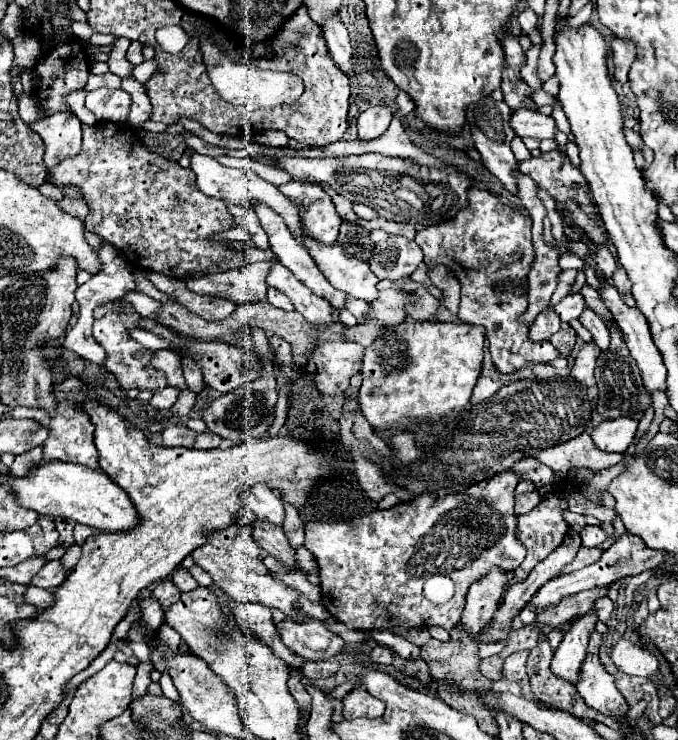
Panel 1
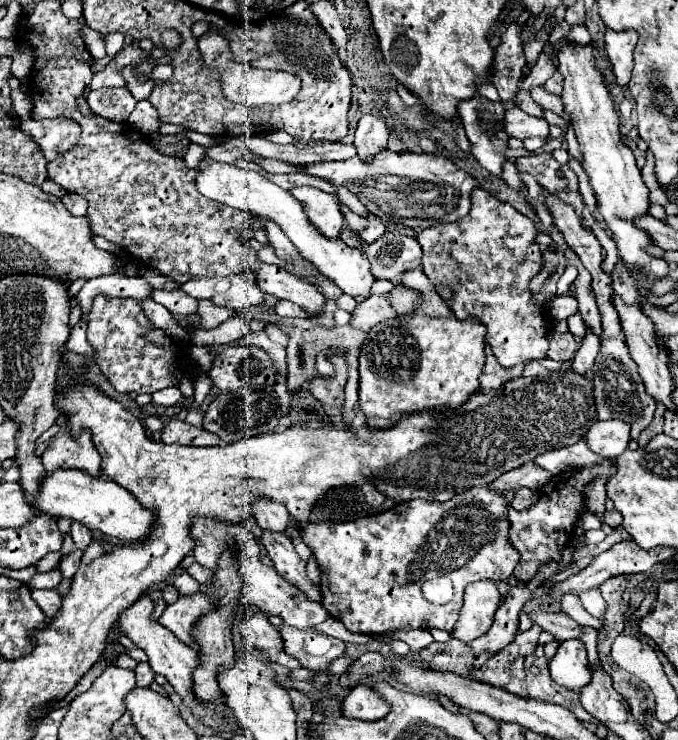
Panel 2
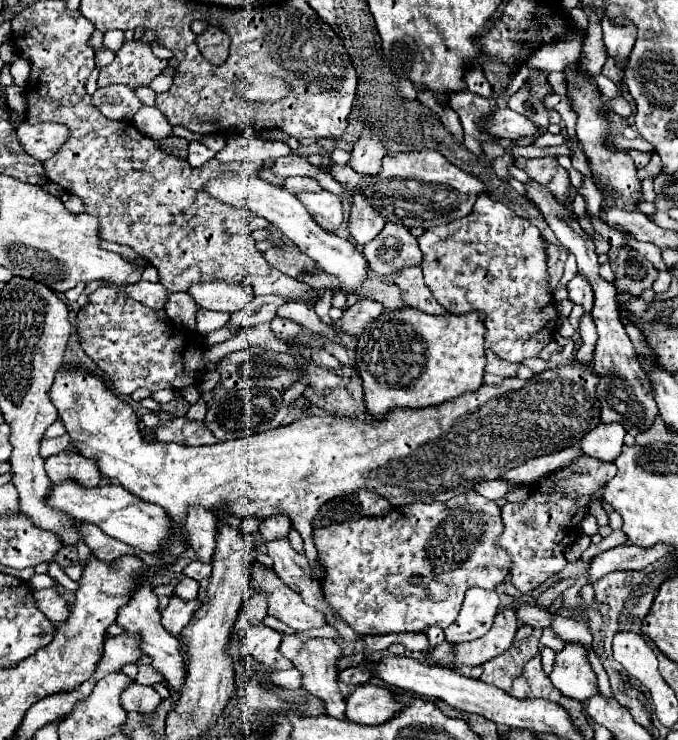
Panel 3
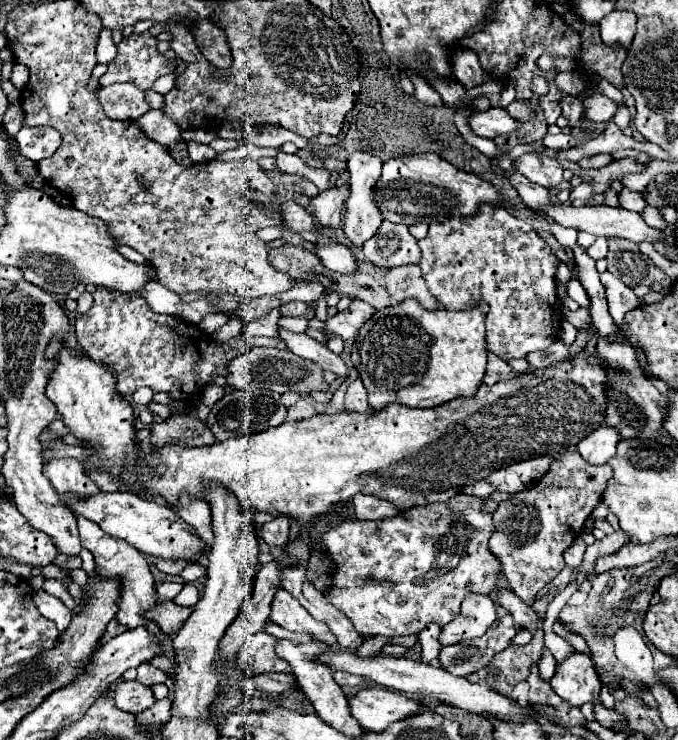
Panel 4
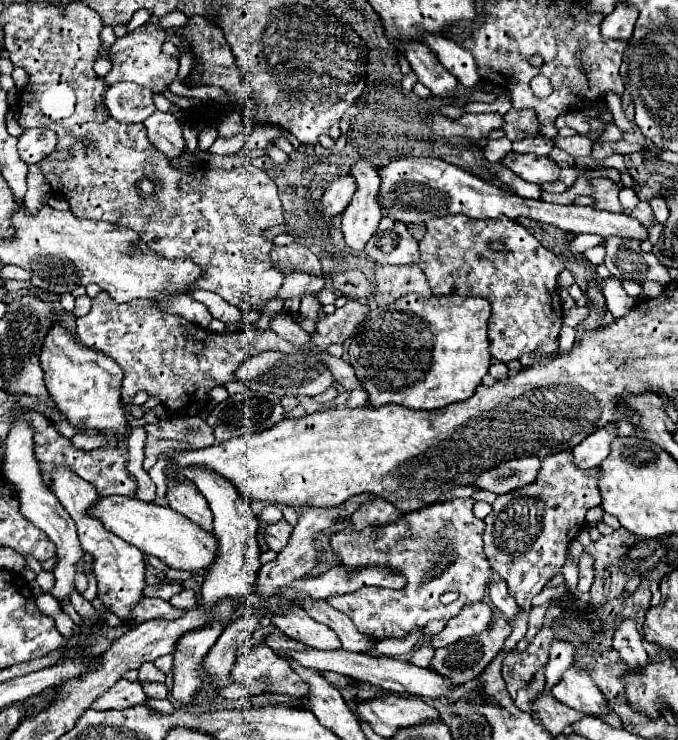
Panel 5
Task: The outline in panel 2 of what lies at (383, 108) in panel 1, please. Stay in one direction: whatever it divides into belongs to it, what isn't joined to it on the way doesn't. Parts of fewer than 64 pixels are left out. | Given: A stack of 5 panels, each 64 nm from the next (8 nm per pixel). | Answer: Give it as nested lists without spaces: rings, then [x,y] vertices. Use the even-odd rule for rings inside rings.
[[[364,114],[356,128],[356,148],[360,160],[370,160],[374,154],[382,152],[388,140],[388,124],[380,114]]]

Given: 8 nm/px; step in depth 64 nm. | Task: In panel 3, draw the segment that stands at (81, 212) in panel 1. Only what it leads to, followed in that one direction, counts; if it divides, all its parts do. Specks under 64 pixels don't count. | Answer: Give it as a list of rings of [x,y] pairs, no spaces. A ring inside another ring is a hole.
[[[64,194],[64,196],[62,196],[62,202],[64,203],[64,206],[68,208],[70,212],[74,212],[74,214],[84,212],[84,202],[82,202],[82,200],[78,200],[78,196]]]

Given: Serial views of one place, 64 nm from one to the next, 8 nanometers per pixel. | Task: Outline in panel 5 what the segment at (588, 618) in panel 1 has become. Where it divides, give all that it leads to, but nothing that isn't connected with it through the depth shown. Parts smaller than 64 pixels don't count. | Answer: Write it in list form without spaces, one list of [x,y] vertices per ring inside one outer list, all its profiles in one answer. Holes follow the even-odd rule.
[[[572,664],[562,680],[552,688],[552,694],[562,702],[568,704],[574,710],[580,710],[584,714],[608,714],[608,704],[600,688],[590,676],[590,670],[586,666]]]

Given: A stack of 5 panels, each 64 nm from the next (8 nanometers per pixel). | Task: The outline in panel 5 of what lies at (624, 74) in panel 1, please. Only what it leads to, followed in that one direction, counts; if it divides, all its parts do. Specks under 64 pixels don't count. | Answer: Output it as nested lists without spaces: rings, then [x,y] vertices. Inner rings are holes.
[[[616,4],[614,12],[608,14],[602,22],[602,36],[606,40],[624,40],[624,42],[628,42],[632,32],[634,32],[636,18],[638,18],[636,8],[626,6],[626,4]]]

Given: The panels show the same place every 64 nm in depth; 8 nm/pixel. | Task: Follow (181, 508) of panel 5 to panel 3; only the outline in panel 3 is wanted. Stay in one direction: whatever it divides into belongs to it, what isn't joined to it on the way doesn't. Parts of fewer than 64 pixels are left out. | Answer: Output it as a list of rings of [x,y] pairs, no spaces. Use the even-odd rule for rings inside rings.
[[[190,508],[184,530],[188,544],[196,552],[196,558],[210,564],[216,548],[216,536],[220,532],[220,520],[214,516],[214,512],[204,508]]]

